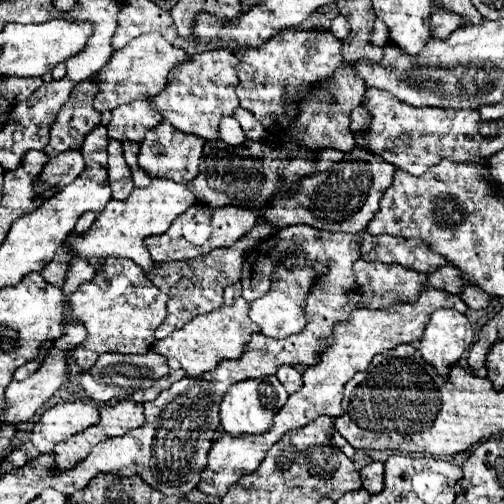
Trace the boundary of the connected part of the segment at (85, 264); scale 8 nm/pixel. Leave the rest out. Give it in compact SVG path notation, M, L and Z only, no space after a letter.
M72 258L68 266L70 268L66 272L66 282L64 282L64 294L66 296L70 296L78 288L78 284L82 284L84 280L92 280L92 276L96 272L94 264L88 260L74 260Z

